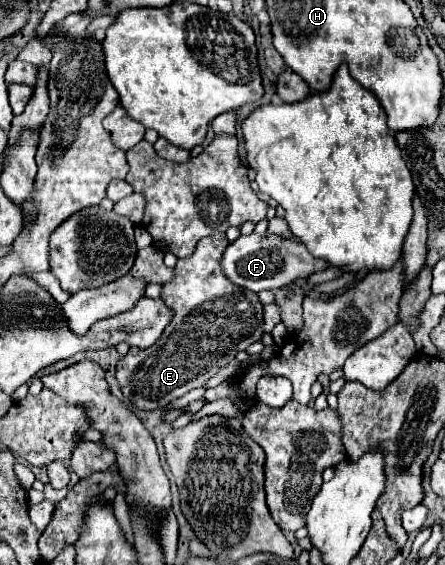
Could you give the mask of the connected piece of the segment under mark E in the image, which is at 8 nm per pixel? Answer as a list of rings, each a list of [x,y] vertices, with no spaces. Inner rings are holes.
[[[208,235],[202,239],[196,247],[196,251],[186,257],[178,259],[174,267],[174,279],[170,283],[162,285],[162,301],[174,309],[172,323],[164,329],[162,337],[148,349],[136,349],[132,347],[116,365],[116,379],[120,383],[120,389],[128,403],[132,403],[136,409],[162,409],[172,399],[182,397],[184,393],[202,387],[210,377],[218,373],[220,367],[228,365],[238,351],[246,351],[250,343],[262,339],[262,303],[258,301],[258,295],[252,291],[246,291],[242,287],[236,287],[226,279],[226,275],[220,269],[220,257],[224,249],[228,247],[228,241],[222,235]]]

